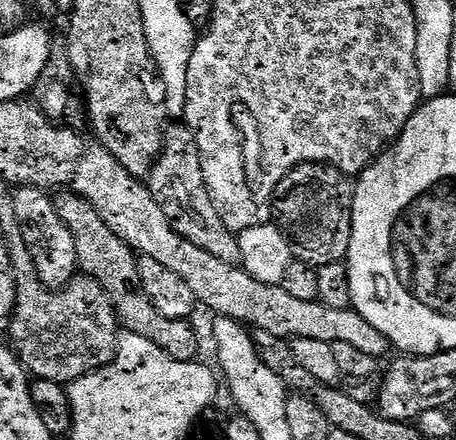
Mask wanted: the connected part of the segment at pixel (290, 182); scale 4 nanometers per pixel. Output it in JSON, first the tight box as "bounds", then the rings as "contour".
{"bounds":[272,164,354,269],"contour":[[[297,164],[278,182],[276,194],[272,197],[274,223],[284,233],[293,257],[306,263],[312,269],[319,269],[330,263],[341,262],[347,257],[352,237],[352,194],[354,188],[349,177],[333,168],[331,164]]]}

